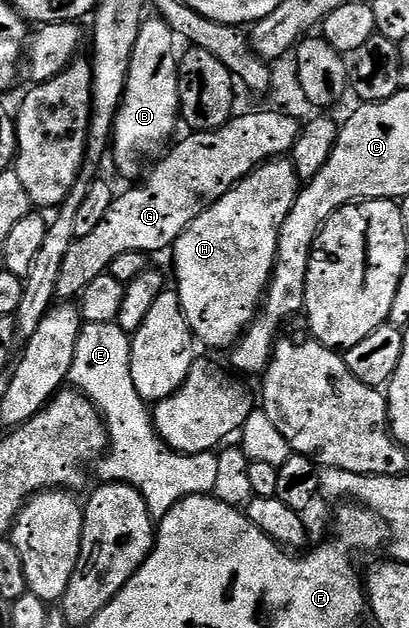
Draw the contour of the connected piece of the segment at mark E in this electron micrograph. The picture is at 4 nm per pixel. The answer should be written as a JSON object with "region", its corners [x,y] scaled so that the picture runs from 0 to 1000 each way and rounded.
{"region":[[[291,513],[205,514],[196,522],[191,556],[181,562],[181,581],[171,581],[166,610],[230,643],[254,667],[254,678],[264,683],[269,710],[230,744],[230,756],[237,756],[237,764],[244,769],[315,769],[318,774],[335,775],[352,788],[374,828],[389,830],[406,817],[416,817],[416,811],[425,811],[425,804],[435,804],[435,798],[467,788],[521,787],[535,728],[533,723],[516,718],[450,725],[443,718],[428,718],[401,707],[377,678],[364,643],[342,631],[337,619],[328,619],[328,600],[318,594],[313,580],[320,572],[323,541],[315,529],[298,525]]]}

